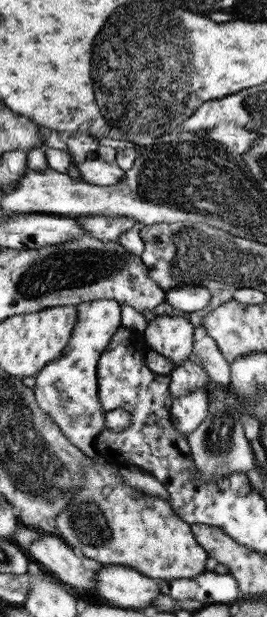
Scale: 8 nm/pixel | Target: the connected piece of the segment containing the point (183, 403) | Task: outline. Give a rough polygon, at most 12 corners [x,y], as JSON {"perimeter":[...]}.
{"perimeter":[[209,392],[175,398],[171,412],[179,431],[194,433],[210,415]]}

